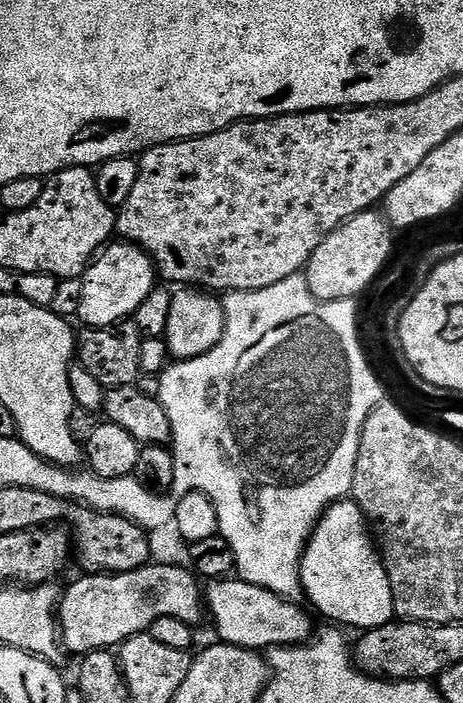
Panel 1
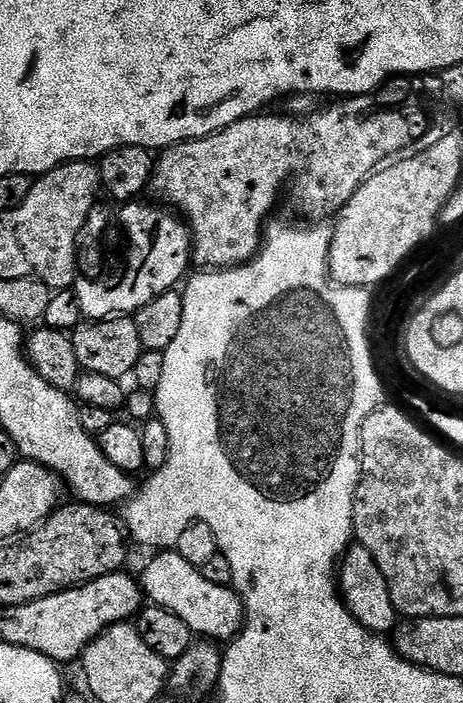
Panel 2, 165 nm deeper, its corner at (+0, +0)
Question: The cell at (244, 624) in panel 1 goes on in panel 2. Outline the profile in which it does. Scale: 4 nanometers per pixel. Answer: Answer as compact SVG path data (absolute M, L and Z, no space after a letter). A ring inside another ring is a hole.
M160 550L153 556L156 557L144 568L142 591L155 607L178 614L193 634L212 642L231 642L240 635L244 627L244 603L235 588L210 582L203 577L201 569L186 562L175 550Z

